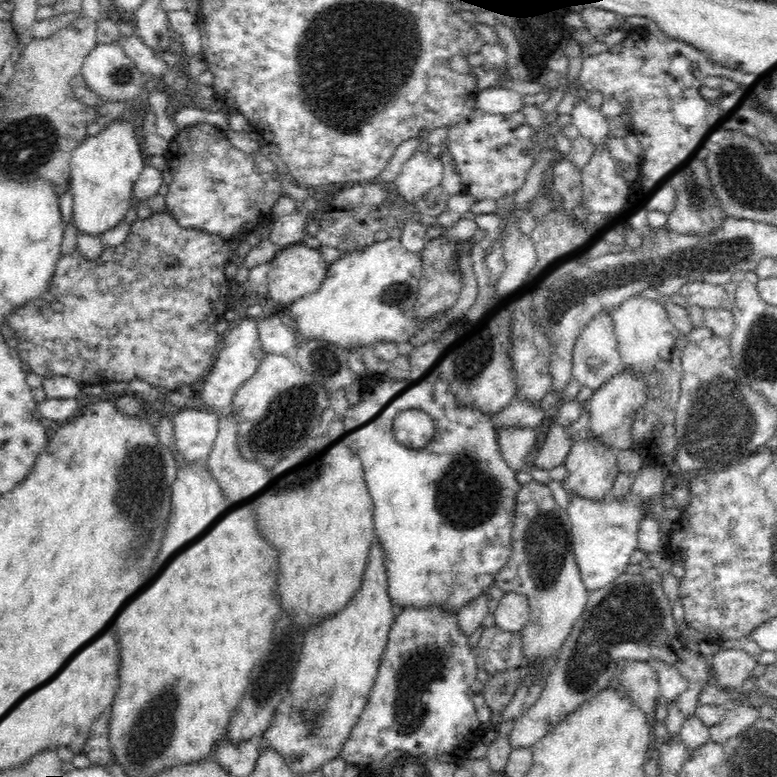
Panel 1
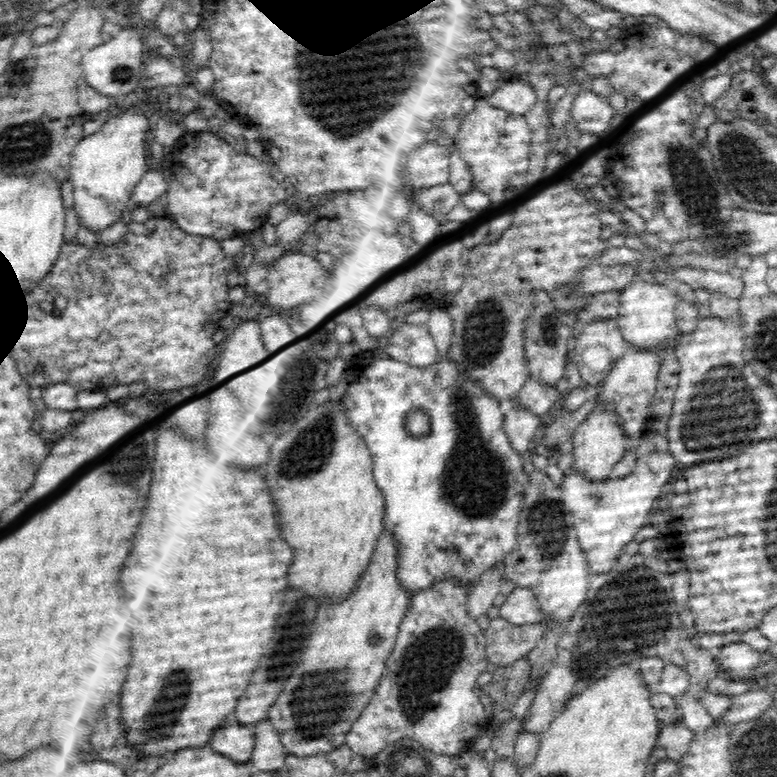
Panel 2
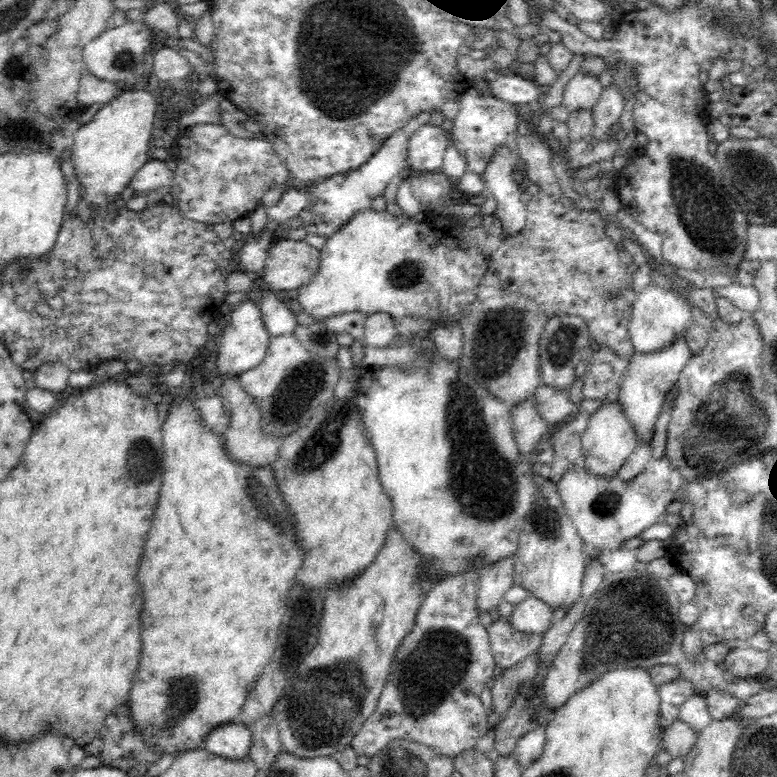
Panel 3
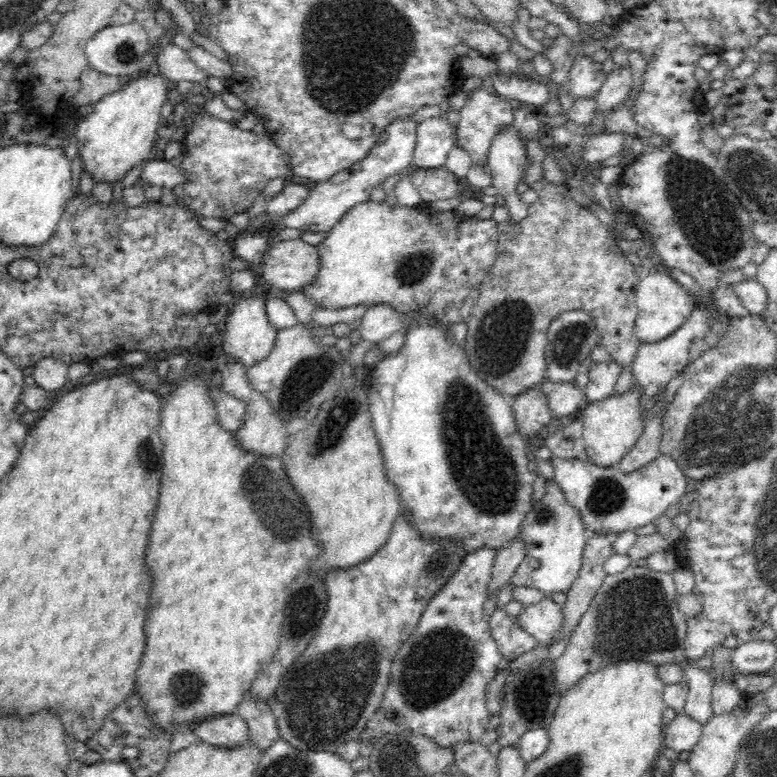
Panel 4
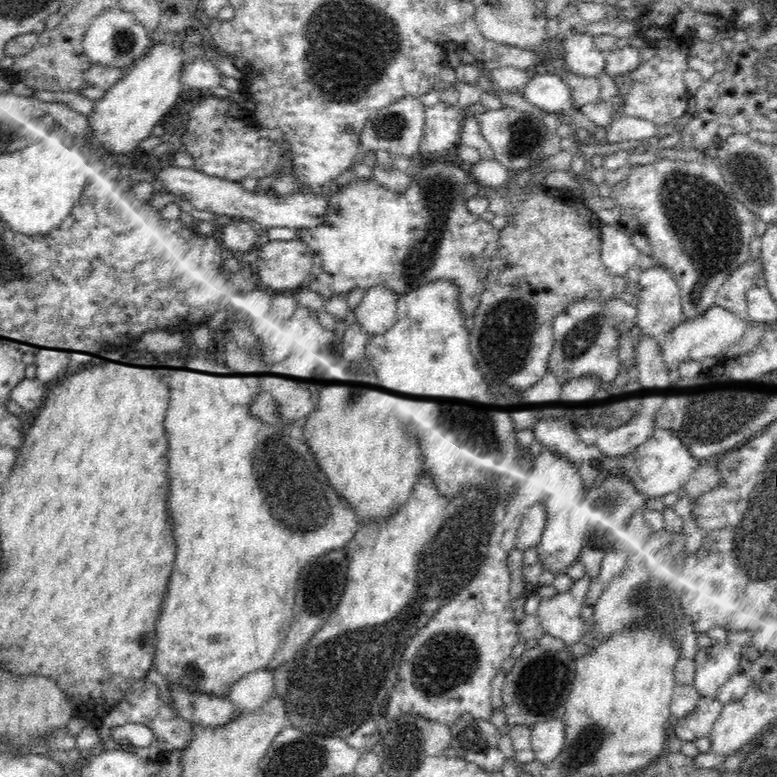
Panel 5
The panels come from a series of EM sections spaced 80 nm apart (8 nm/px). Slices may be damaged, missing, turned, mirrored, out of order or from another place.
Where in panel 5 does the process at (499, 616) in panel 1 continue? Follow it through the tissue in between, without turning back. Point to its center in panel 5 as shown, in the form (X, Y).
(560, 615)

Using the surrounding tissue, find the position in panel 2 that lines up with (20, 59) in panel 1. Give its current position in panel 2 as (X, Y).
(18, 65)

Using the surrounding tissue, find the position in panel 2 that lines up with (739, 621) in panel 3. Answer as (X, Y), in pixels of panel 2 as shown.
(739, 613)

